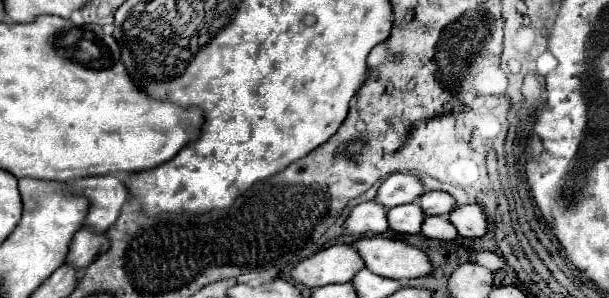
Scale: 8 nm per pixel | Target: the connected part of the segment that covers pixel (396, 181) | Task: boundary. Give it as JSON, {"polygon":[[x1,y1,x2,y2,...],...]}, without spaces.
{"polygon":[[392,174,386,178,386,182,378,188,376,202,392,208,408,202,416,202,424,194,424,188,420,188,420,182,412,174]]}

